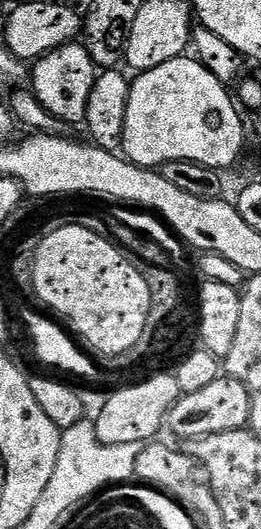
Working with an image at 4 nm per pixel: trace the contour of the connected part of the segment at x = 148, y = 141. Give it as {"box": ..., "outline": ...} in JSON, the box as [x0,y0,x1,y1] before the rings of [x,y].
{"box":[122,57,244,172],"outline":[[[188,57],[141,70],[131,79],[122,154],[135,166],[163,168],[170,162],[197,162],[224,172],[244,150],[244,122],[233,95],[228,95],[229,87],[195,57]]]}

